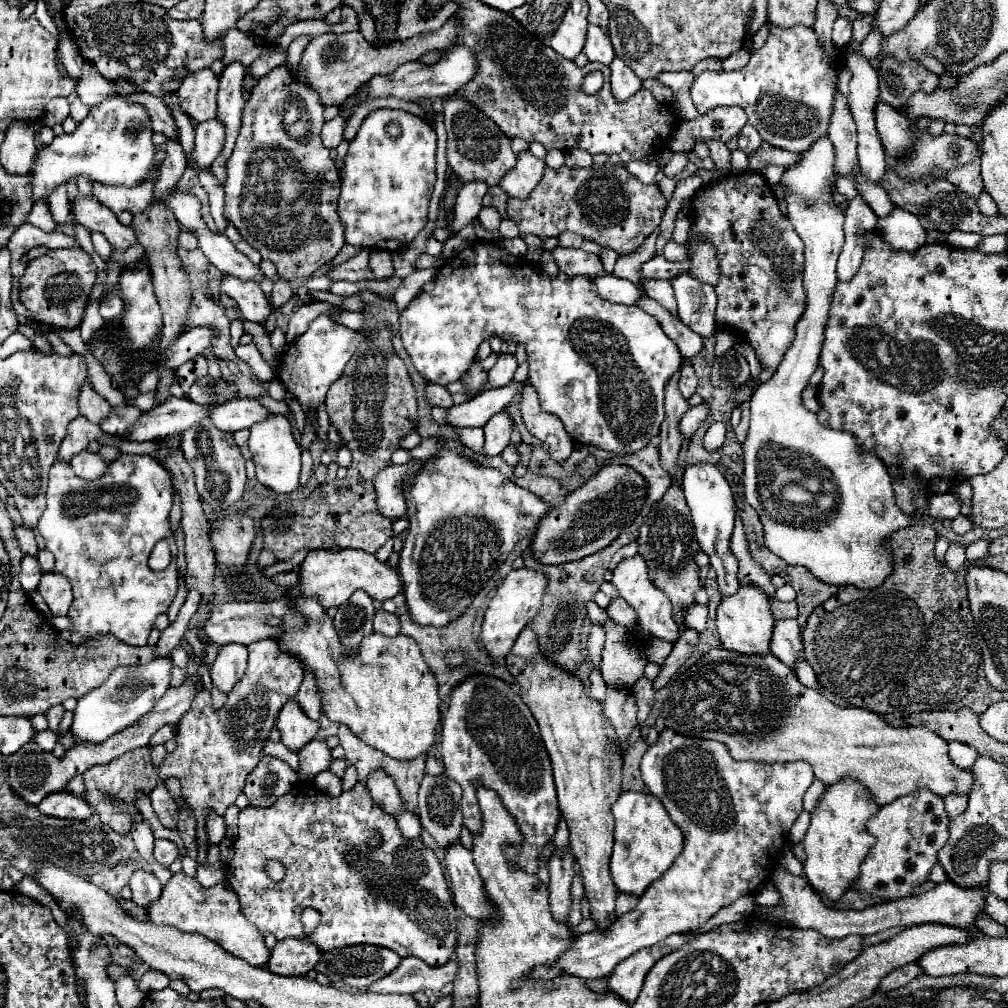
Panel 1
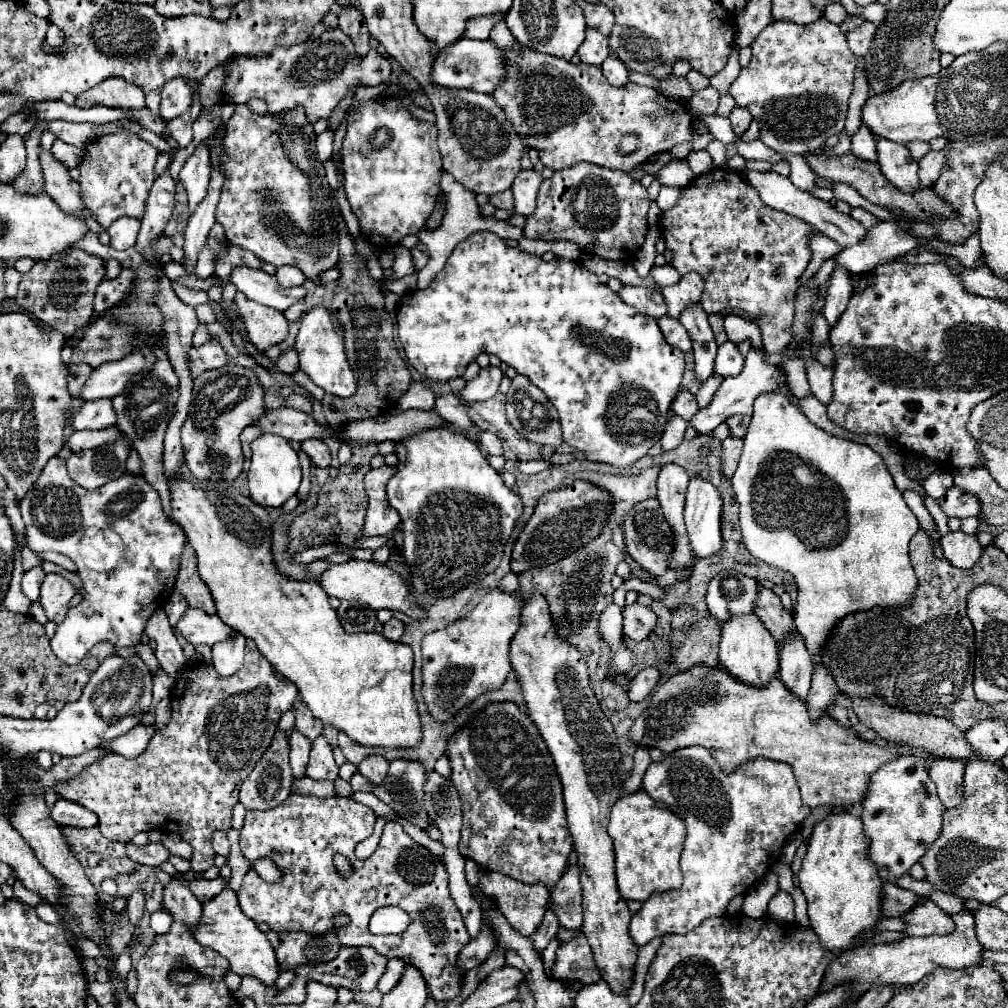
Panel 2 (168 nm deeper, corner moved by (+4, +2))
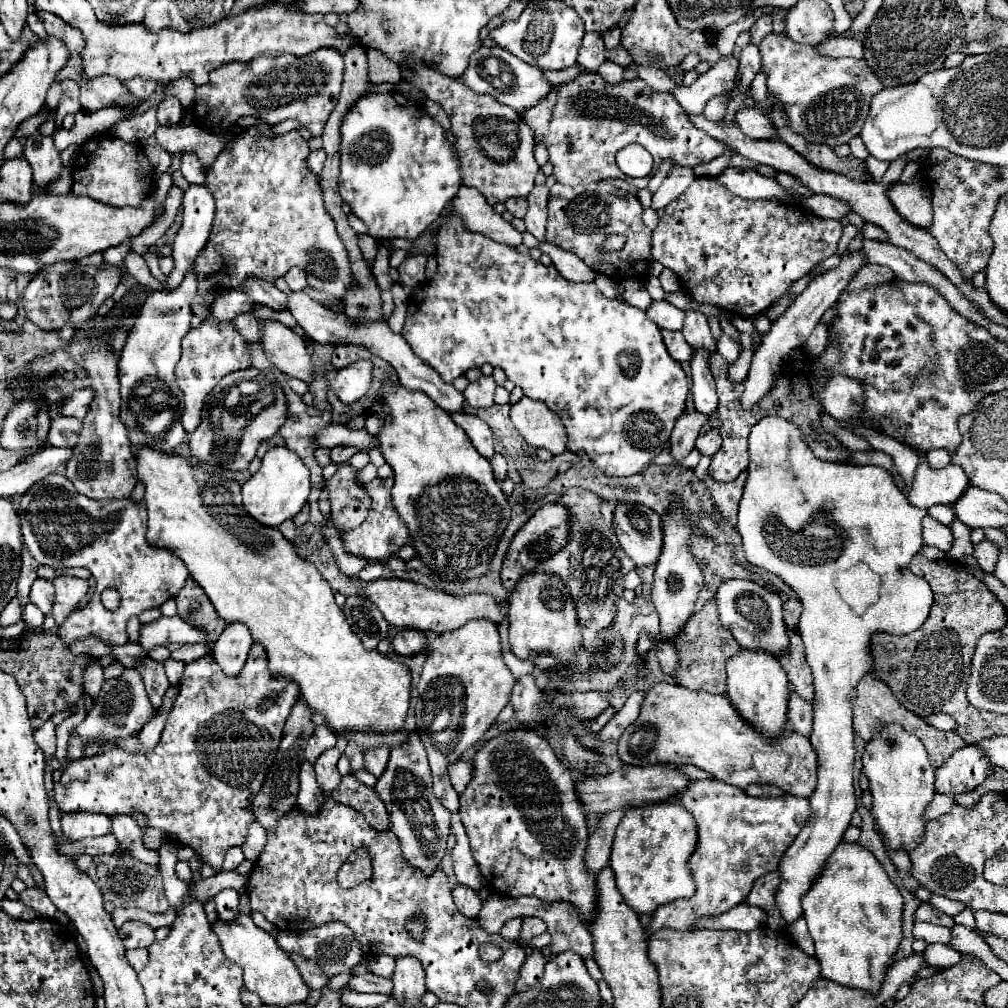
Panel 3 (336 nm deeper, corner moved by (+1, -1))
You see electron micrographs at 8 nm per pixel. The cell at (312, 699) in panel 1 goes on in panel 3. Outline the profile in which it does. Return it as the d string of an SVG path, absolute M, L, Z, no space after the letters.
M318 725L318 727L314 729L314 733L312 733L312 737L310 737L306 749L304 749L306 761L314 763L314 761L318 759L318 755L320 755L322 751L334 747L334 743L336 743L336 733L334 733L330 727L326 727L326 725Z

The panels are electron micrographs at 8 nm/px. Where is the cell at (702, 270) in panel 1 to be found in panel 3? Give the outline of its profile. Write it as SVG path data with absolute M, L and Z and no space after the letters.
M686 311L682 335L692 345L692 349L700 349L700 347L704 347L708 351L714 351L716 349L716 339L710 333L708 319L700 311Z

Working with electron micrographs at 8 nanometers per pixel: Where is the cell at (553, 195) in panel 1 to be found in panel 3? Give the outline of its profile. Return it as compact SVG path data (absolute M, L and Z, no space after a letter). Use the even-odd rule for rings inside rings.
M592 181L590 185L568 187L554 183L548 197L548 225L546 241L554 243L566 251L576 253L590 269L596 273L626 279L626 277L646 277L650 257L650 237L652 229L642 223L642 203L636 195L622 193L608 181ZM608 235L624 235L626 245L620 251L602 249Z

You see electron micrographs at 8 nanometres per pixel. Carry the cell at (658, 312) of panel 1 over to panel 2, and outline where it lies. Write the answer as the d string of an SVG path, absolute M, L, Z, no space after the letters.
M663 316L663 318L659 318L659 328L661 328L667 344L679 348L681 352L691 352L691 338L679 320Z

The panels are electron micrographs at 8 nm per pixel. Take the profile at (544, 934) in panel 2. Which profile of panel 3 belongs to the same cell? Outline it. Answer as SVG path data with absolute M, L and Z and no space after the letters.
M538 947L530 949L530 953L526 957L526 965L522 965L522 973L518 975L518 981L516 981L516 993L526 991L540 981L544 967L546 967L546 961L548 959L542 953L542 949L538 949Z

